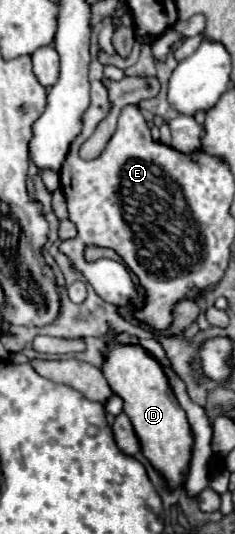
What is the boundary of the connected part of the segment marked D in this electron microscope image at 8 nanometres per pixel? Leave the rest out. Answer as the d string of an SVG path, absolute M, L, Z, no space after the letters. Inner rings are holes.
M109 341L107 345L109 351L105 355L103 373L113 393L125 401L123 411L131 419L131 425L137 433L145 459L165 477L167 487L173 491L183 485L185 471L191 461L193 433L187 421L187 413L177 403L161 365L153 357L149 357L141 345L127 345L113 341Z

